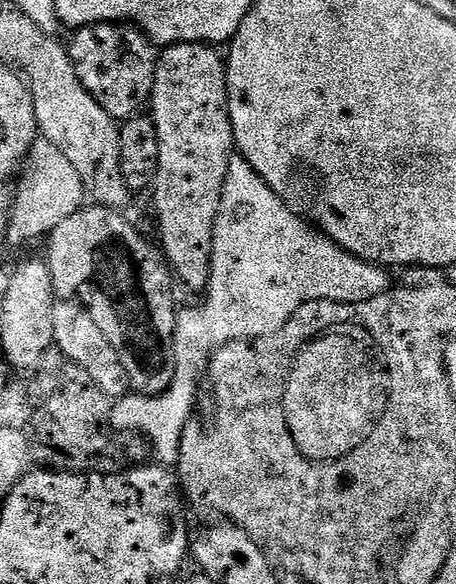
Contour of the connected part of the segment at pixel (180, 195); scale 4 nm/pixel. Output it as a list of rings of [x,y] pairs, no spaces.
[[[172,44],[163,47],[157,57],[154,89],[151,90],[148,99],[148,112],[154,117],[154,125],[158,131],[158,169],[154,175],[152,193],[154,192],[154,212],[158,215],[158,236],[162,239],[160,248],[164,253],[165,263],[172,269],[173,275],[177,279],[179,276],[188,287],[198,290],[205,289],[206,283],[210,281],[210,246],[214,237],[214,218],[218,213],[218,199],[222,196],[222,187],[228,174],[228,162],[236,152],[230,111],[226,105],[226,66],[223,57],[221,55],[218,57],[214,52],[217,51],[208,44]]]

